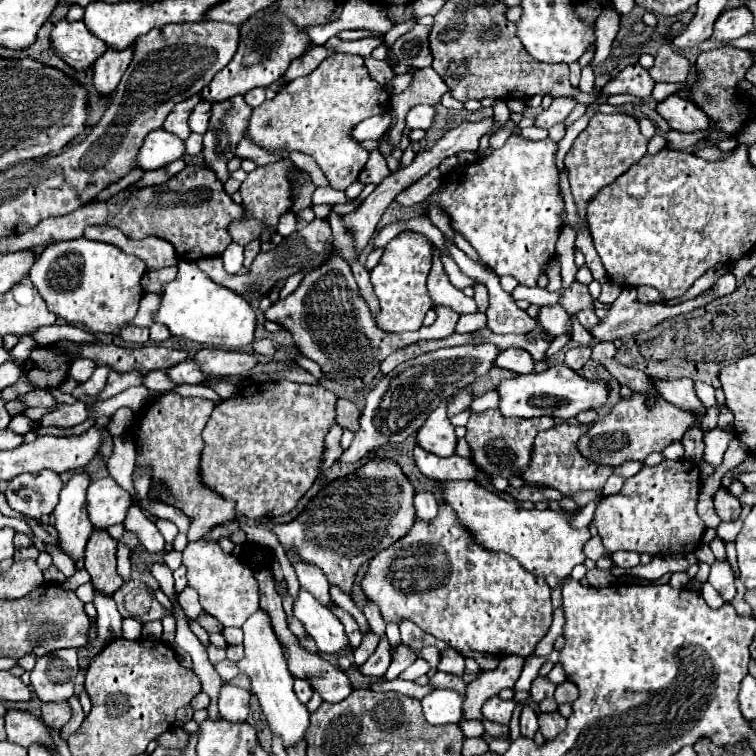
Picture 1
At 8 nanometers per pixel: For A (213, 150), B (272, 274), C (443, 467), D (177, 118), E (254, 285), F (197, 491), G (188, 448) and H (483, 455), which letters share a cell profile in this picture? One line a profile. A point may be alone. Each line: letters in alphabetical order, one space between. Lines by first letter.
A
B E
C
D
F G
H

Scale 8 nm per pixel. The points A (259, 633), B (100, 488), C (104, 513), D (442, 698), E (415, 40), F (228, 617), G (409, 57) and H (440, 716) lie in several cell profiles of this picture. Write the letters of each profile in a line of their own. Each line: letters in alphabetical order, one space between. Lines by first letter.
A
B C
D H
E G
F

